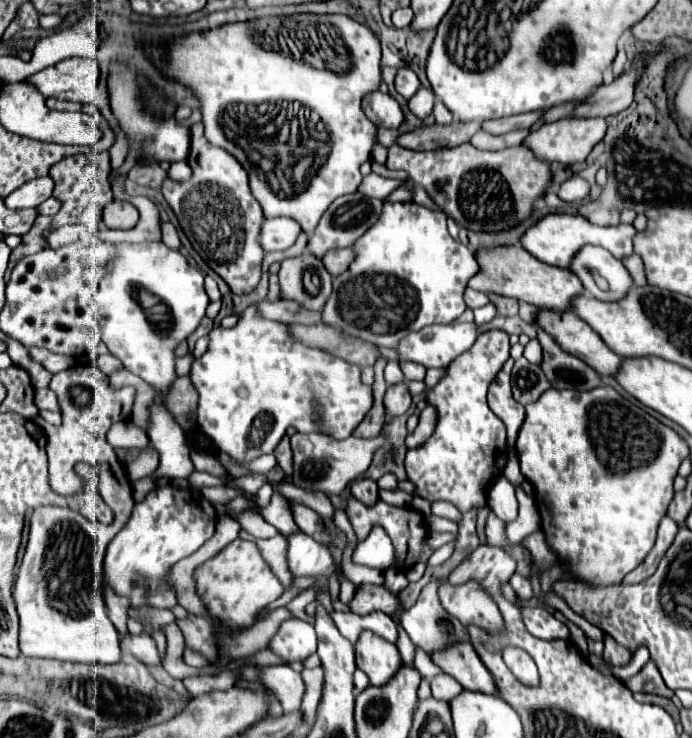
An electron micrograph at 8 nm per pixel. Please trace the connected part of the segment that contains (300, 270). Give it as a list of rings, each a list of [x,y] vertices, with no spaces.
[[[310,253],[284,259],[280,267],[280,299],[296,301],[302,309],[322,311],[332,293],[332,277]]]

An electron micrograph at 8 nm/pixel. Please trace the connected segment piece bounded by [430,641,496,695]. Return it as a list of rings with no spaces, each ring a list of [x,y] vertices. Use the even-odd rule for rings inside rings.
[[[470,641],[456,643],[456,647],[448,647],[448,651],[436,651],[436,655],[430,655],[430,659],[444,673],[456,677],[464,689],[490,695],[496,693],[494,679]]]

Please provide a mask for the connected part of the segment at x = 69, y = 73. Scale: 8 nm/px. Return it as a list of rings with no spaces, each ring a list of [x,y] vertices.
[[[72,57],[32,75],[28,81],[36,85],[44,97],[94,103],[100,81],[100,65],[96,59]]]

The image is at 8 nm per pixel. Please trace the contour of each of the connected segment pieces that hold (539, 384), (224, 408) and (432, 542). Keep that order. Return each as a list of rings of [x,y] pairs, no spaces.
[[[520,357],[512,369],[512,395],[520,405],[536,401],[544,391],[550,389],[550,383],[540,365],[528,363]]]
[[[254,305],[244,311],[236,327],[232,329],[214,327],[210,331],[208,351],[192,363],[190,379],[200,395],[198,399],[200,431],[204,431],[204,435],[208,435],[214,447],[218,447],[222,453],[230,455],[236,461],[246,463],[248,459],[258,459],[260,455],[272,453],[290,425],[294,425],[296,431],[300,433],[318,431],[314,417],[316,407],[312,405],[314,399],[318,399],[318,411],[322,415],[320,429],[334,439],[350,437],[374,403],[372,386],[364,385],[360,381],[358,365],[350,365],[340,357],[302,345],[300,341],[288,335],[288,327],[284,323],[262,319]]]
[[[429,533],[427,536],[428,545],[434,550],[440,548],[442,545],[456,539],[456,535],[452,533]]]

